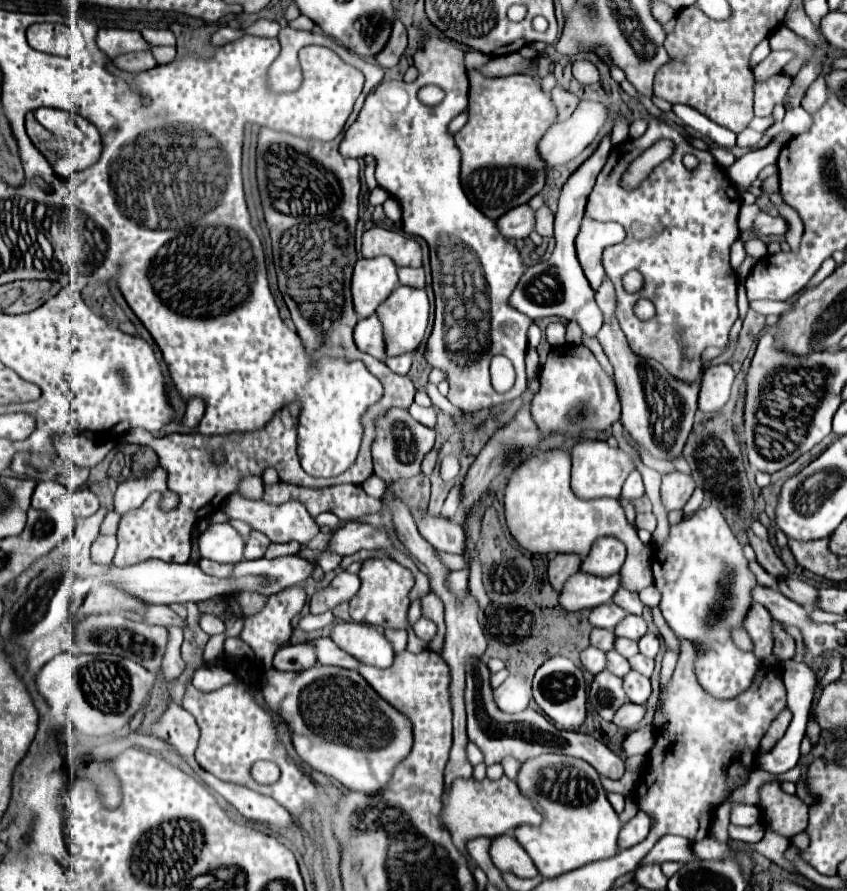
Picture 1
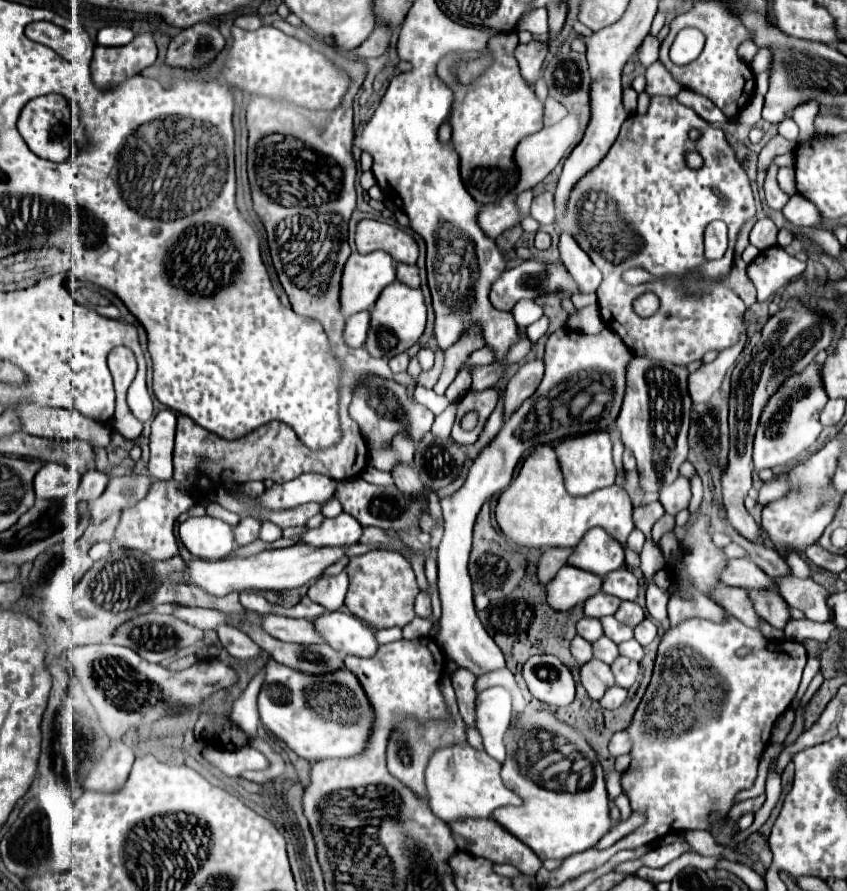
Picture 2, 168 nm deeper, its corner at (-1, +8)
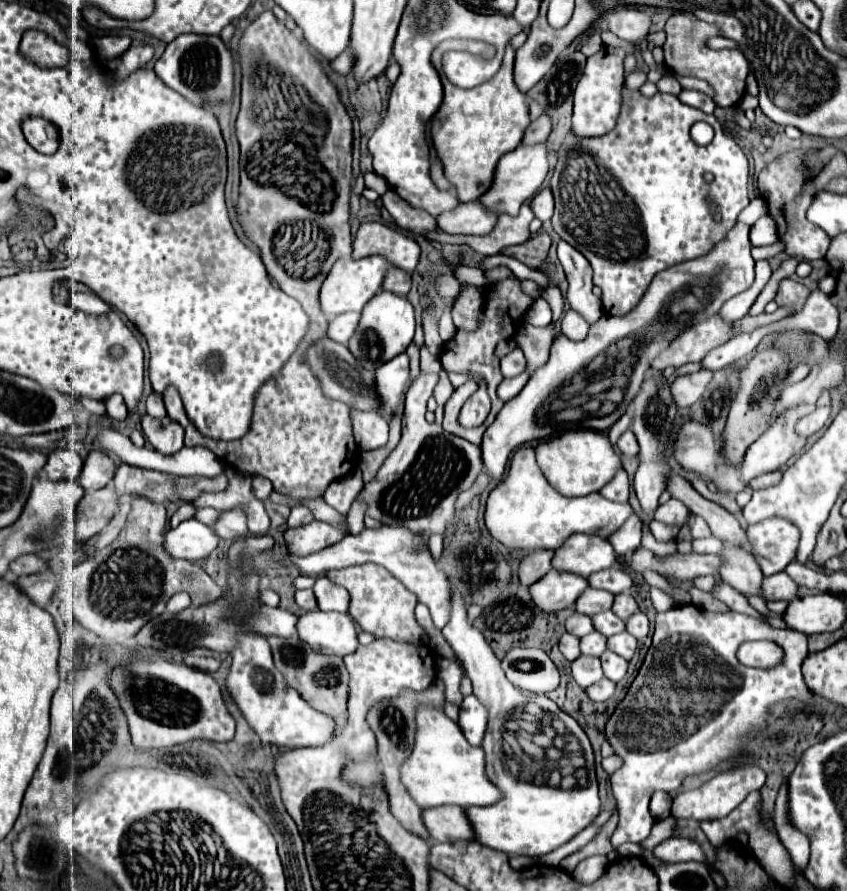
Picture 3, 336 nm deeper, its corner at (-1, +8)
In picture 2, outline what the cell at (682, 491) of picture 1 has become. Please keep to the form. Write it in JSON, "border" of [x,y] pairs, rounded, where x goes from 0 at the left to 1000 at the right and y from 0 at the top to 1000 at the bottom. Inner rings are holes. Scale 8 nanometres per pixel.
{"border":[[[802,533],[792,544],[785,544],[778,551],[778,562],[785,569],[787,576],[799,578],[804,571],[809,571],[816,562],[816,544],[813,538]]]}

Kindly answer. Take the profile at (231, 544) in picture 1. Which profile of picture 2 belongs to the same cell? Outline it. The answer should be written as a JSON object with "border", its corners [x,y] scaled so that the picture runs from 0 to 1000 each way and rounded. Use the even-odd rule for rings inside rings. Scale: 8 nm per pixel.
{"border":[[[247,578],[223,580],[214,587],[211,603],[223,621],[237,627],[263,627],[277,614],[275,591]]]}

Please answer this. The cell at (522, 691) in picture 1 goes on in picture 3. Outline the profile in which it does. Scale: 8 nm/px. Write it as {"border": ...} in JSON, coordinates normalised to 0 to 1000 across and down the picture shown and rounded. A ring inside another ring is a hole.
{"border":[[[554,780],[547,785],[542,793],[542,816],[549,825],[549,829],[556,836],[568,836],[570,823],[575,816],[575,796],[570,796],[568,787],[561,780]]]}

